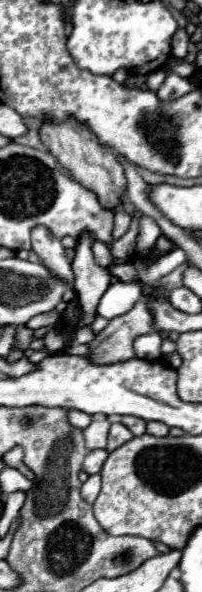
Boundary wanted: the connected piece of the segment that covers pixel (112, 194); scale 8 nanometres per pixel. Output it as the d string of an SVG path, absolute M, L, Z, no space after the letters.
M44 122L40 136L42 136L42 142L48 146L50 154L66 170L70 170L76 182L80 182L84 188L94 192L106 210L116 210L122 206L124 194L126 194L124 168L112 150L108 150L106 146L100 146L96 138L92 138L90 130L84 130L84 126L76 126L76 122L64 122L64 126L52 126L52 122Z

